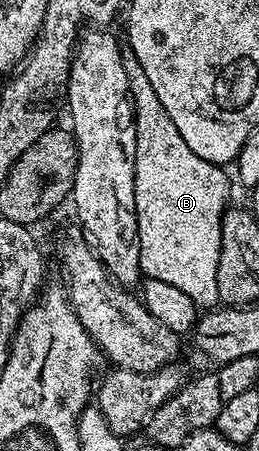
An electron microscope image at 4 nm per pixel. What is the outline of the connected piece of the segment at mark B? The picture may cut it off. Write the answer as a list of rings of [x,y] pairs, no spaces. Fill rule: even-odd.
[[[147,86],[145,93],[135,96],[135,106],[138,108],[138,126],[136,128],[136,180],[134,181],[134,201],[136,202],[136,216],[138,217],[138,241],[140,242],[140,269],[147,278],[158,278],[159,281],[166,281],[169,285],[182,290],[190,297],[190,301],[196,304],[200,309],[212,309],[217,306],[220,294],[218,293],[218,261],[220,260],[220,218],[224,215],[228,199],[228,175],[223,166],[211,163],[210,161],[202,161],[202,157],[198,157],[198,153],[194,153],[190,149],[190,145],[186,145],[186,141],[182,141],[182,137],[174,121],[170,119],[167,113],[162,109],[159,100],[152,87]]]

